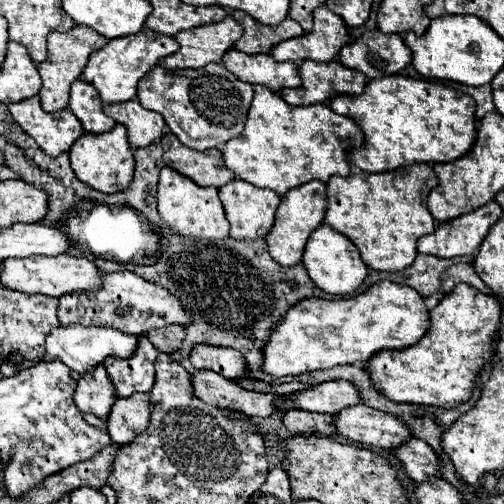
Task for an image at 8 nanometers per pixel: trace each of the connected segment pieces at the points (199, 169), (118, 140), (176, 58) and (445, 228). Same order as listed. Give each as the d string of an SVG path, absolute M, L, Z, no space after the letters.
M174 134L162 136L164 164L182 176L194 180L198 186L214 186L220 188L232 182L236 176L226 168L220 150L192 150L186 148Z
M116 124L110 132L104 134L88 134L84 132L70 148L70 162L72 170L84 184L92 186L94 190L116 194L130 186L134 176L134 152L128 144L128 132L122 124Z
M226 16L216 24L180 30L174 36L174 40L180 44L180 50L172 56L166 56L160 66L166 70L186 70L204 68L210 62L222 62L222 56L234 48L242 34L244 28L232 16Z
M490 202L470 214L442 222L434 234L418 240L420 254L432 254L440 258L454 258L464 254L474 254L488 234L490 226L502 218L502 208Z

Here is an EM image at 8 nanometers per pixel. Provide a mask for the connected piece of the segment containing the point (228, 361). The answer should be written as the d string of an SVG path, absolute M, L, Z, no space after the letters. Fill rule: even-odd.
M196 346L190 352L190 360L200 370L214 370L228 380L250 378L250 370L244 362L244 356L228 348L204 348Z

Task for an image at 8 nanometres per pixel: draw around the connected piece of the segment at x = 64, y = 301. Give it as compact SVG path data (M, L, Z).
M114 272L114 274L104 274L104 284L100 292L88 292L88 294L74 292L72 296L62 296L58 306L58 320L62 326L68 324L110 326L126 334L146 334L148 330L164 328L170 324L188 326L192 322L192 316L180 304L180 300L160 284L146 282L144 278L132 272Z

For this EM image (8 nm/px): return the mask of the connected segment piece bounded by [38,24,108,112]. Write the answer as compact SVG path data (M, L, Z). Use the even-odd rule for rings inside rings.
M76 24L72 30L68 32L52 32L48 36L48 58L38 64L38 72L42 78L42 90L40 90L40 100L42 100L42 108L46 112L58 112L64 110L68 106L68 98L70 98L70 84L80 78L88 58L92 52L104 48L108 40L98 34L96 30L88 28L88 26L80 26Z

